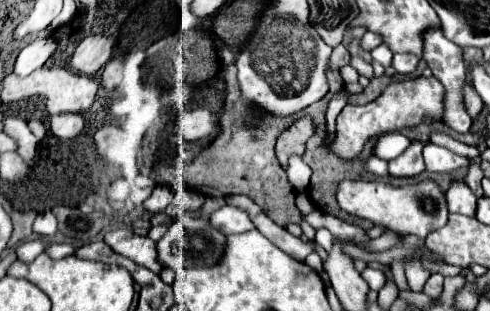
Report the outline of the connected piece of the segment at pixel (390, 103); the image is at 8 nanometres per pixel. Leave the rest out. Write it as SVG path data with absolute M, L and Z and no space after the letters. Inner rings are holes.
M416 77L408 81L390 83L374 101L366 105L346 105L342 113L338 115L336 123L336 139L332 143L332 151L342 159L354 159L360 155L364 143L370 137L378 137L390 131L400 131L402 127L412 127L418 123L424 123L424 115L432 115L434 121L442 119L442 97L444 87L436 77Z

